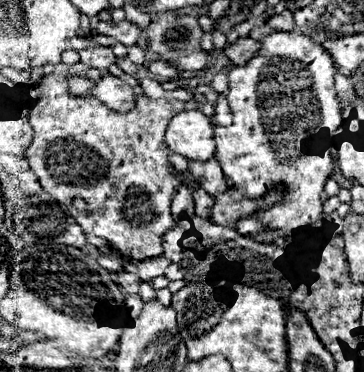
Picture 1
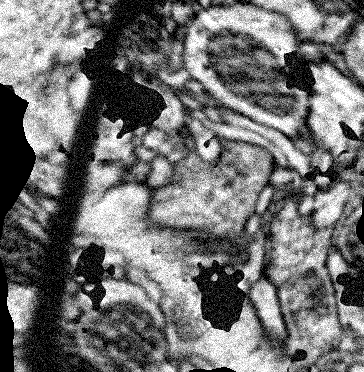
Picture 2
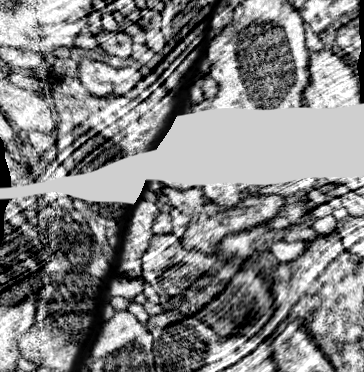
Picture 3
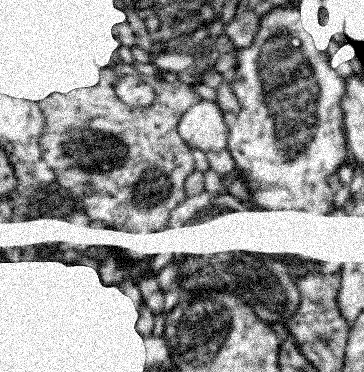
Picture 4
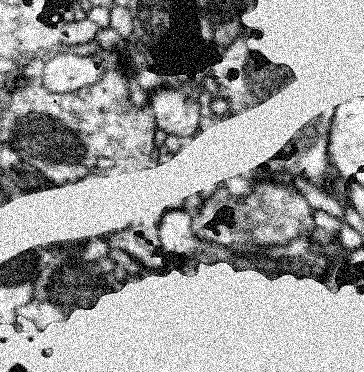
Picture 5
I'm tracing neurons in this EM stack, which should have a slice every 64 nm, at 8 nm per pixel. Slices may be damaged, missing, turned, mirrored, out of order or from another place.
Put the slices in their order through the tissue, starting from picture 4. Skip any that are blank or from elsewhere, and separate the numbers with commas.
4, 1, 3, 5, 2

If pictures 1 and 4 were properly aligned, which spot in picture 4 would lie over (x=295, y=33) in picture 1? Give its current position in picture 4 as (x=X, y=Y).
(x=286, y=0)

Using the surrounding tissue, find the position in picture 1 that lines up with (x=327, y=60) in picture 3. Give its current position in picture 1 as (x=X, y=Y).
(x=352, y=97)

